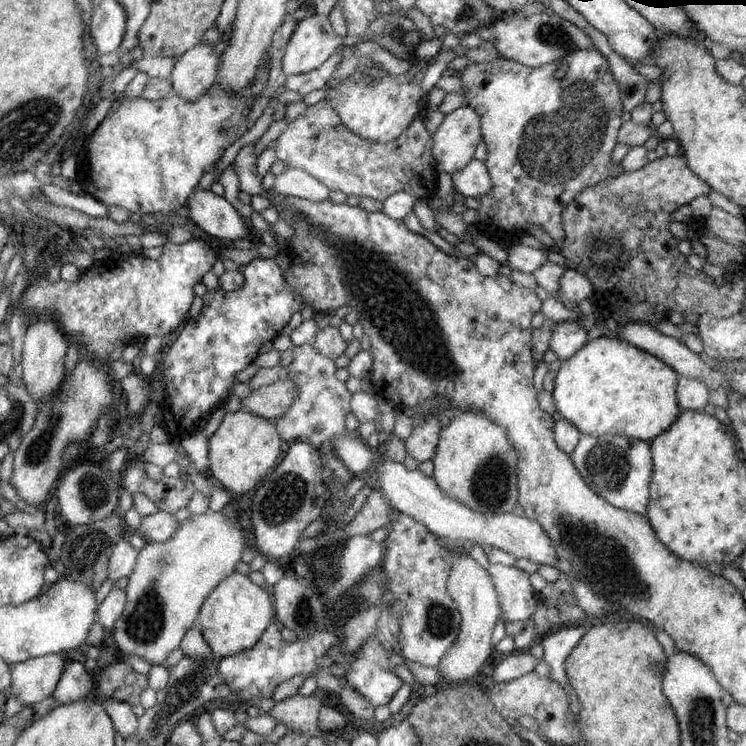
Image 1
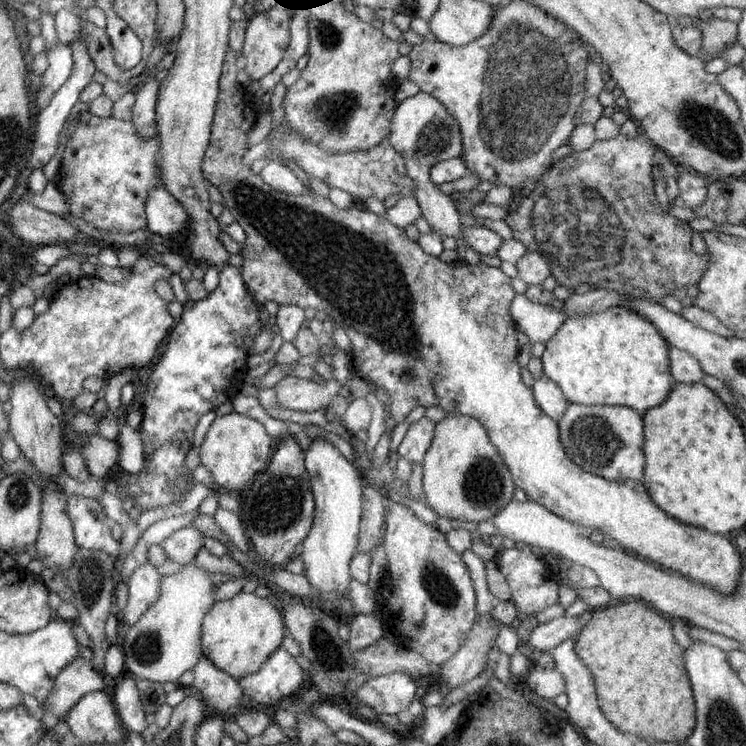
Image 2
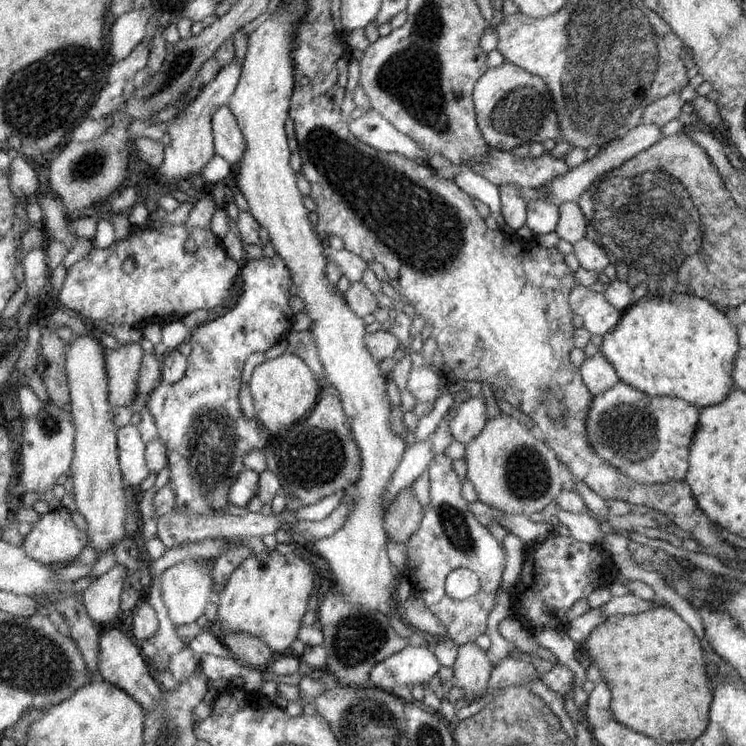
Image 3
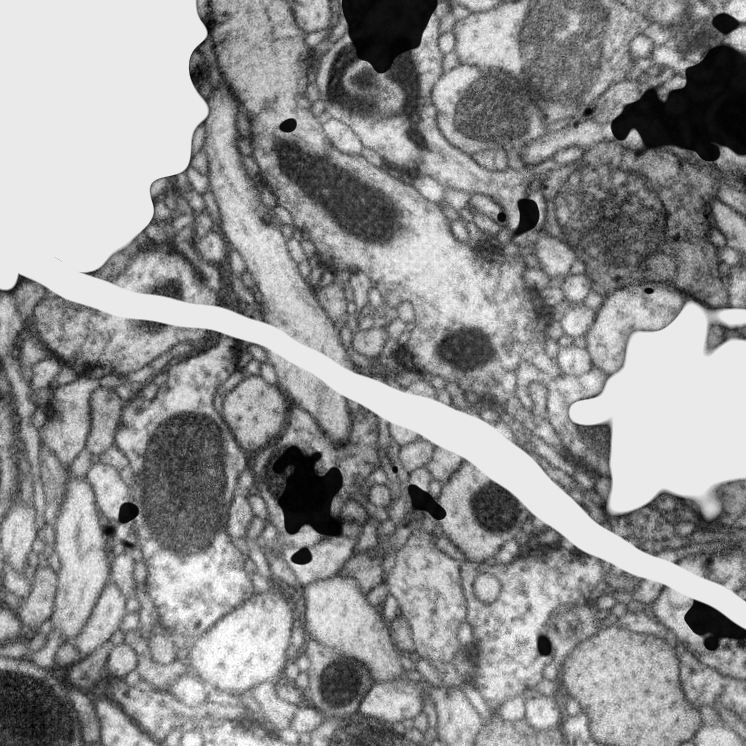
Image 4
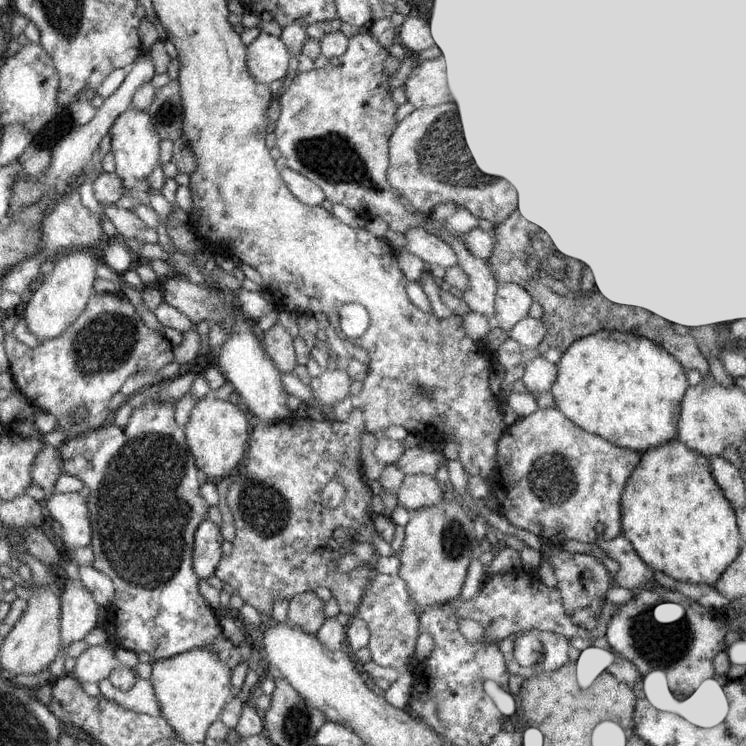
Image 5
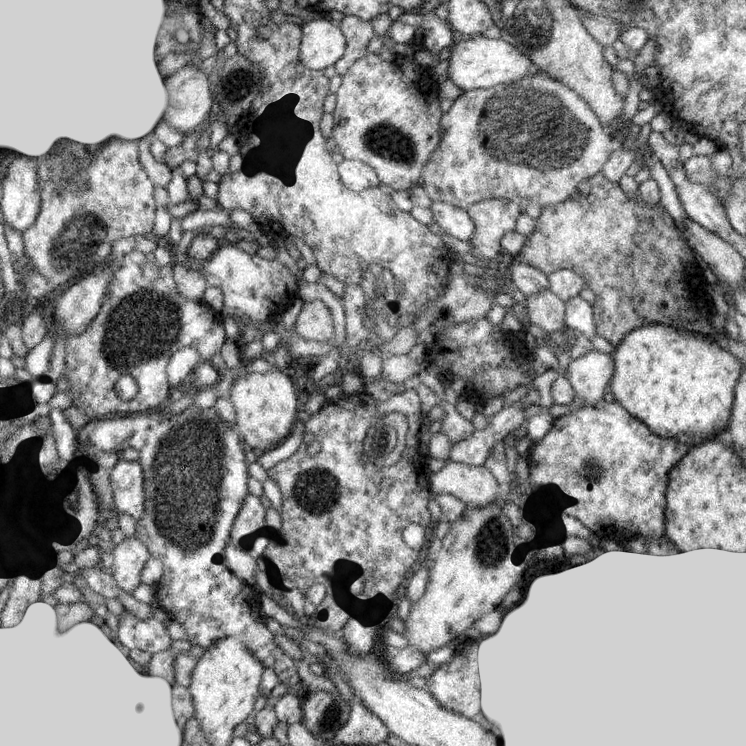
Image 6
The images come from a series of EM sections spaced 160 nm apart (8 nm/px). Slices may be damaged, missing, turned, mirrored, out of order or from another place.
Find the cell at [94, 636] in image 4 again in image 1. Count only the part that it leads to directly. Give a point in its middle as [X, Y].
[32, 682]

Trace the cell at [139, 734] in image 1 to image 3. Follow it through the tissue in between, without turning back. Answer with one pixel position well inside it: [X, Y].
[170, 739]

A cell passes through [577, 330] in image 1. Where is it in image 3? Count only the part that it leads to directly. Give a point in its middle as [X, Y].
[599, 317]

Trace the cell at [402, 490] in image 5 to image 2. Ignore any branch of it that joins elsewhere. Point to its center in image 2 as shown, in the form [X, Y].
[414, 448]

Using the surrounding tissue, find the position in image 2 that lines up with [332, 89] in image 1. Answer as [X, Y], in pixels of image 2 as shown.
[292, 87]

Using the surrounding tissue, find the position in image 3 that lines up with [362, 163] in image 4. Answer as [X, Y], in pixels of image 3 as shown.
[394, 159]

